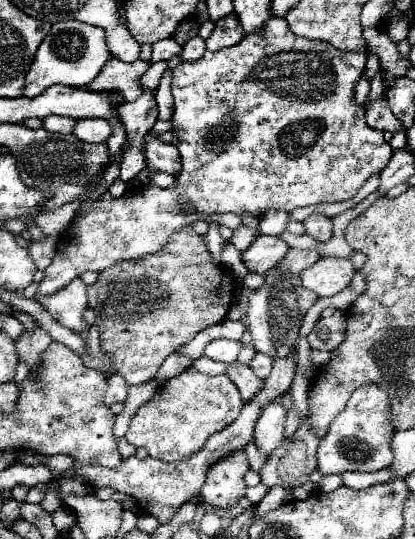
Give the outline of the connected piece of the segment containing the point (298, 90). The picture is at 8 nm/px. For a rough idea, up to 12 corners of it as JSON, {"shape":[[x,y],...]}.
{"shape":[[272,17],[172,71],[182,173],[76,215],[34,297],[182,225],[354,197],[366,53]]}

